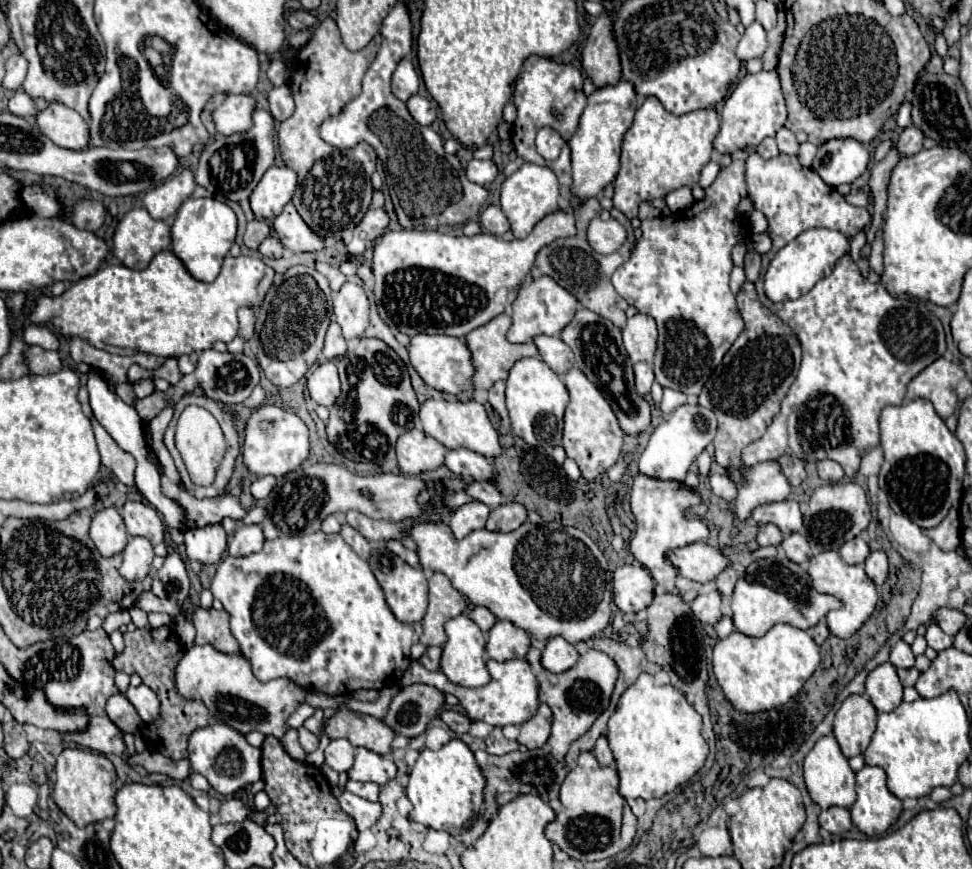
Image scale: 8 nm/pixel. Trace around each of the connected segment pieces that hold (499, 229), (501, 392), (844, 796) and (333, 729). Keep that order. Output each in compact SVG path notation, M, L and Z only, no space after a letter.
M487 206L481 212L481 228L489 234L503 236L509 230L509 220L505 218L505 214L499 206Z
M499 380L489 388L489 404L501 416L503 426L507 426L509 416L507 416L507 408L505 408L505 380Z
M823 736L821 740L817 740L813 750L805 756L803 772L805 772L805 786L813 802L819 804L823 810L831 806L851 808L851 804L855 802L857 798L855 796L855 772L851 770L847 758L841 754L835 736Z
M347 708L329 718L325 732L329 738L349 738L353 746L365 746L377 754L389 754L395 738L395 732L383 720Z

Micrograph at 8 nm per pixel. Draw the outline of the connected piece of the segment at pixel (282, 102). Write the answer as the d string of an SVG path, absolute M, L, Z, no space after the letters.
M287 84L285 86L279 86L279 88L271 88L269 94L267 94L267 102L269 102L271 116L277 122L287 120L293 114L293 110L295 110L293 96L291 96L291 90L289 90Z

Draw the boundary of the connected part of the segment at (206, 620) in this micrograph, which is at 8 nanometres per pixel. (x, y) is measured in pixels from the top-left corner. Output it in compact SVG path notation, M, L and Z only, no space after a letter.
M197 608L193 614L193 624L197 628L195 644L211 644L225 654L239 652L239 644L229 630L229 614L225 610Z

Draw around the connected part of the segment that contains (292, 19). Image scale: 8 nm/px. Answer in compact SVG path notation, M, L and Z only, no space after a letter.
M295 10L295 12L291 12L287 20L289 20L289 24L291 24L295 30L311 28L311 26L315 26L315 22L317 22L317 18L315 18L313 14L305 12L305 10Z

